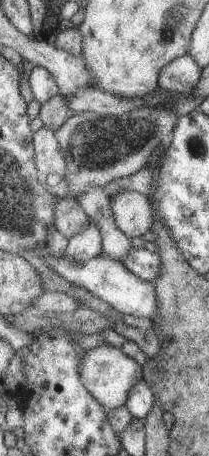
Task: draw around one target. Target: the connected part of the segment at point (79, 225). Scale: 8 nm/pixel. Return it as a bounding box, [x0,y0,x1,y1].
[54,197,90,240]

